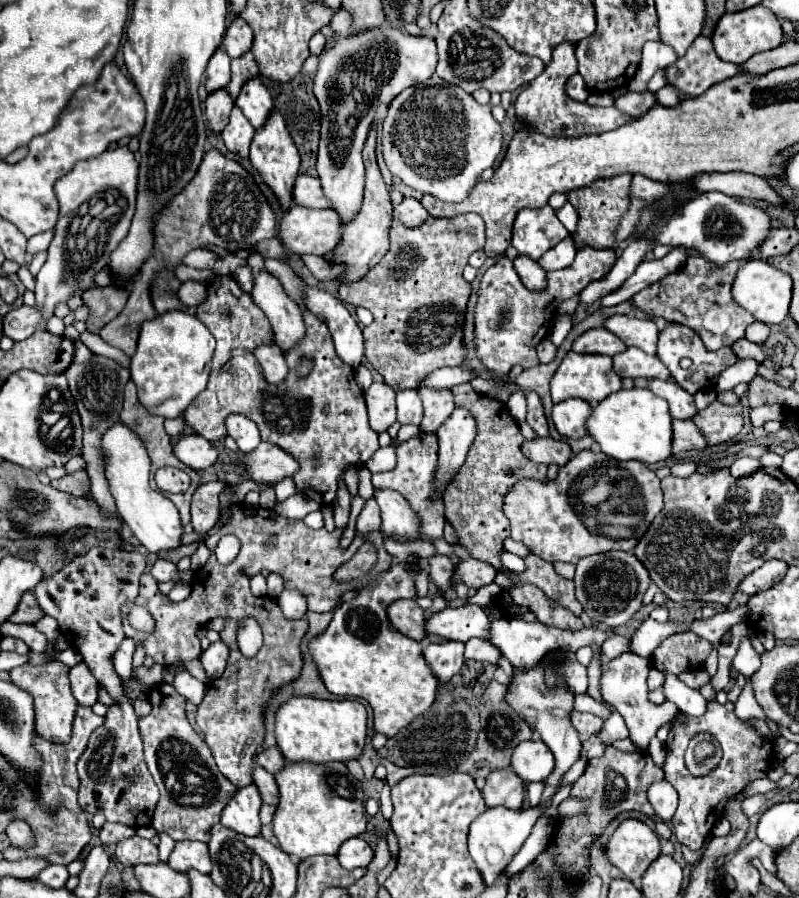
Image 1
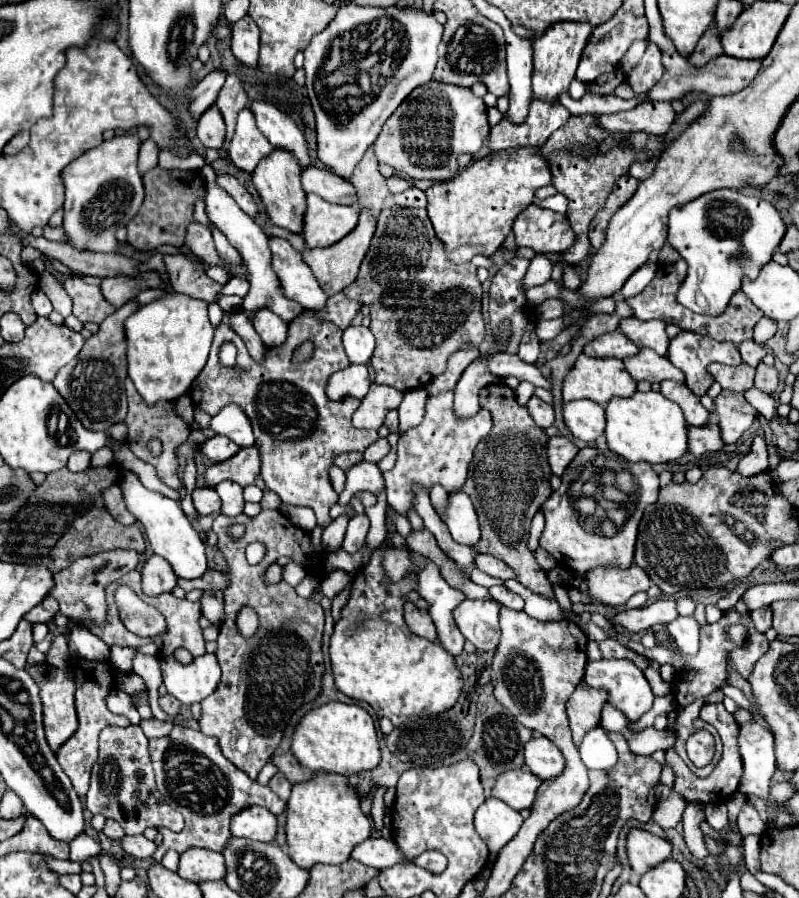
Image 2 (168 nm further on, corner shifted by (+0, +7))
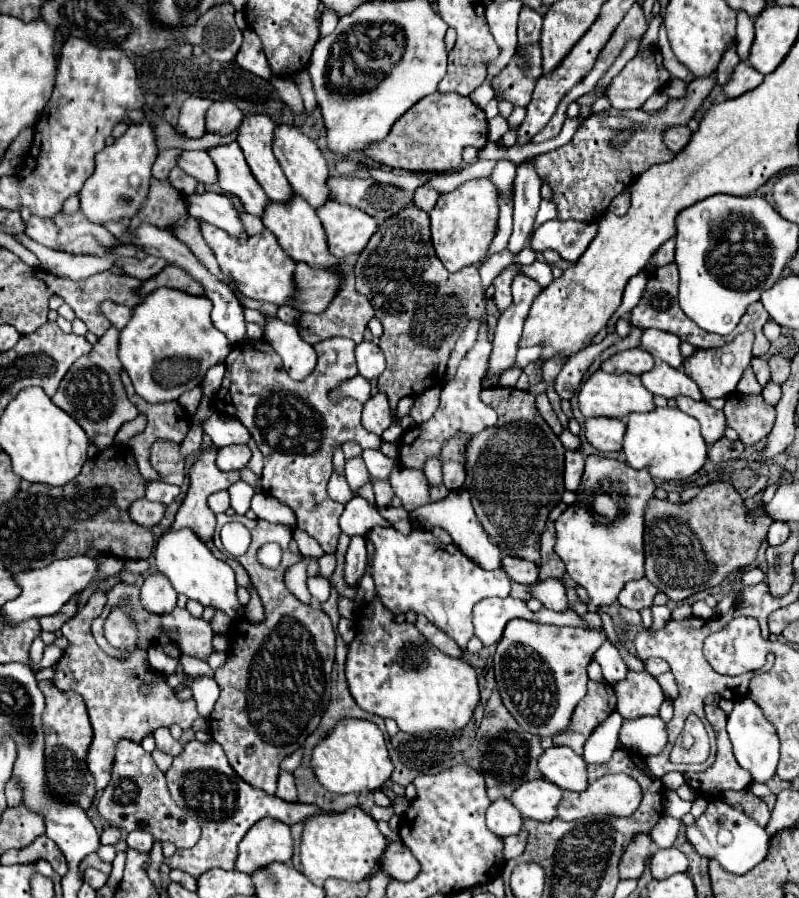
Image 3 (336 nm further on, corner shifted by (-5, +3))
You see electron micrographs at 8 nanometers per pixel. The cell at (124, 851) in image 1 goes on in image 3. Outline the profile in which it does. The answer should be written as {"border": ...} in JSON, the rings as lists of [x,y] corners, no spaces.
{"border":[[[133,831],[127,835],[127,845],[135,851],[151,851],[153,837],[147,831]]]}

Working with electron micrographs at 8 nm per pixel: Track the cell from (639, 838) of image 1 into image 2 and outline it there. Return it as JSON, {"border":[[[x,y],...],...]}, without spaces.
{"border":[[[632,827],[626,835],[626,855],[628,855],[628,863],[630,867],[644,875],[648,869],[656,867],[658,863],[666,861],[672,853],[672,845],[662,839],[652,835],[650,831]]]}

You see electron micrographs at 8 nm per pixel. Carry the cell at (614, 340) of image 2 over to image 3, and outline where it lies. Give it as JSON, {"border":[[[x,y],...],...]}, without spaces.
{"border":[[[629,349],[623,353],[613,355],[607,363],[603,363],[603,371],[607,373],[631,373],[631,375],[643,375],[647,371],[651,371],[651,367],[655,367],[655,359],[643,351],[643,349]]]}

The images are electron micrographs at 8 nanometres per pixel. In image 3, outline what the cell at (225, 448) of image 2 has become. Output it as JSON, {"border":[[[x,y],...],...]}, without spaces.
{"border":[[[229,445],[219,449],[217,467],[221,471],[239,471],[247,467],[249,459],[251,459],[251,449],[247,445]]]}

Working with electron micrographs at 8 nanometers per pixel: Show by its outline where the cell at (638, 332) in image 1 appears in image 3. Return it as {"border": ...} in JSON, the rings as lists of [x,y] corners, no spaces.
{"border":[[[655,329],[643,331],[643,337],[641,337],[641,347],[647,353],[651,353],[657,361],[663,361],[675,369],[679,369],[683,365],[679,345],[681,345],[681,339],[677,335],[655,331]]]}

